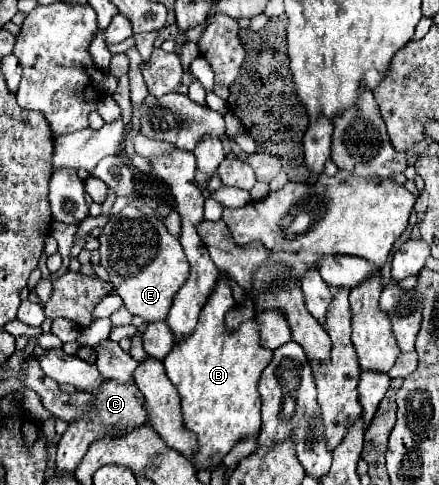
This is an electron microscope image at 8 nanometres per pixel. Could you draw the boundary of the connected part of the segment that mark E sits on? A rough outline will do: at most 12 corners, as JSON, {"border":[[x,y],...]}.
{"border":[[128,205],[98,241],[126,309],[164,319],[188,279],[178,237]]}

